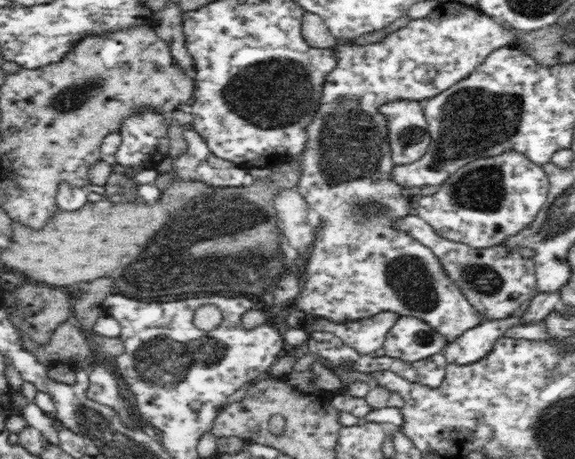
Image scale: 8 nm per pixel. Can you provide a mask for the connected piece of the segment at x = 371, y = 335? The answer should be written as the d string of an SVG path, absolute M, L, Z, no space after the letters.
M383 311L372 317L364 317L358 321L332 321L320 318L308 331L328 332L339 337L348 347L360 353L374 353L383 347L386 334L396 323L399 315L394 312Z

